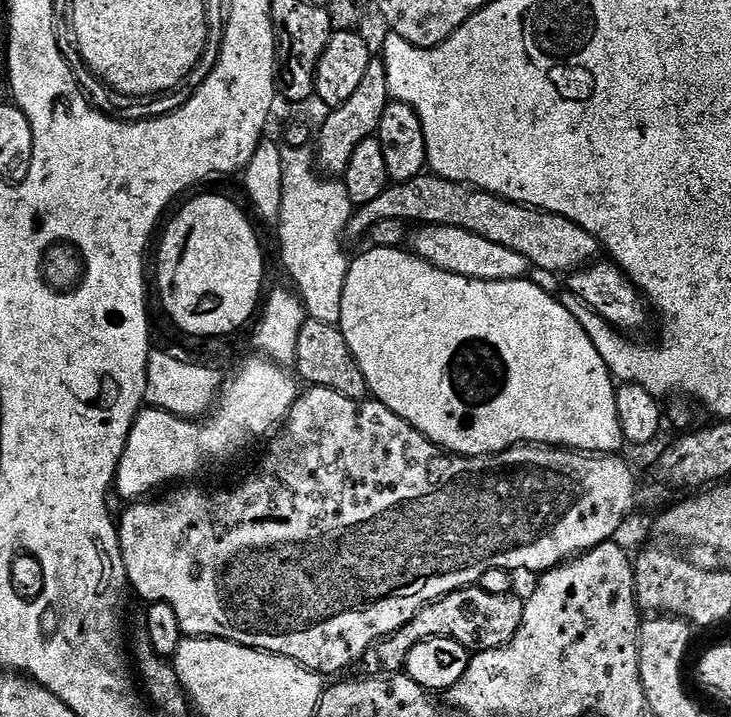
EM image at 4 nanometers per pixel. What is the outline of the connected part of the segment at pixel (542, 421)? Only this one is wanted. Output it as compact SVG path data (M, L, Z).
M369 247L369 252L364 252L360 257L353 259L348 265L348 273L346 274L346 286L342 290L342 318L338 327L342 330L342 334L346 338L346 346L350 346L350 350L354 354L354 358L358 362L358 366L362 370L362 374L366 374L366 382L368 383L369 393L380 403L385 404L390 410L394 410L394 414L398 414L398 418L402 418L410 426L414 426L426 438L430 438L440 448L446 452L455 452L457 456L491 456L494 452L504 452L508 448L517 446L551 446L553 448L562 448L565 450L575 450L585 454L616 454L621 451L620 447L625 447L626 441L622 434L622 426L618 418L618 402L616 401L617 381L614 379L611 370L608 368L608 362L605 353L598 345L592 341L590 333L584 329L584 324L563 304L560 300L555 300L550 293L544 288L539 288L532 281L532 278L523 280L503 280L502 282L486 282L485 280L471 280L465 276L458 274L450 274L446 270L438 270L438 266L434 266L430 262L426 262L421 256L413 254L411 251L399 248L377 248Z

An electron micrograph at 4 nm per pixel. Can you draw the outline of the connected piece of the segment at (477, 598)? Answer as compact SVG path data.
M479 586L460 588L456 592L446 594L441 600L430 602L406 626L402 626L386 640L379 640L374 647L364 655L363 671L370 676L385 674L400 674L405 671L410 652L416 646L434 638L450 638L475 654L486 650L498 650L506 646L518 634L518 626L522 622L524 600L516 594L490 594Z

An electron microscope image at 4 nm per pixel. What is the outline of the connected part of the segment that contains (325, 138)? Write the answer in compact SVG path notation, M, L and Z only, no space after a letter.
M374 58L370 66L366 66L366 74L358 90L342 106L331 109L327 113L324 125L318 128L314 140L314 155L319 171L332 178L343 177L346 166L350 166L350 157L358 150L361 142L373 139L382 122L382 113L386 110L390 97L386 86L386 66L383 59Z

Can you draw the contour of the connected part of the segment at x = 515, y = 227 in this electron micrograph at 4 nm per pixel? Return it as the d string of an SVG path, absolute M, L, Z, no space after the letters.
M435 174L415 176L405 184L392 184L379 198L374 198L374 202L359 205L348 220L347 235L349 237L367 237L371 233L372 227L386 218L405 222L417 220L415 223L420 226L437 224L438 226L450 226L458 230L466 230L470 234L478 234L478 238L498 242L498 246L506 246L510 250L522 254L522 258L526 258L533 269L541 268L544 272L561 272L561 274L575 272L577 268L593 263L602 252L599 242L589 232L582 230L582 226L570 222L570 218L562 218L558 214L547 212L541 208L531 208L528 204L515 204L502 199L501 196L483 192L480 188L469 188L466 184L455 184Z

